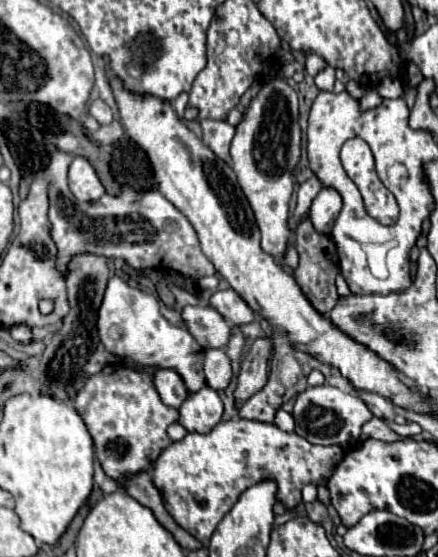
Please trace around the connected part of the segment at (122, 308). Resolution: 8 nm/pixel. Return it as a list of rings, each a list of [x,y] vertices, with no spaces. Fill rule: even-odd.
[[[112,276],[102,300],[102,306],[98,310],[96,330],[100,336],[100,342],[108,352],[114,356],[130,358],[136,364],[142,366],[156,366],[156,368],[170,368],[180,374],[190,394],[198,392],[206,380],[204,380],[204,350],[198,346],[198,342],[192,338],[192,334],[186,328],[172,326],[158,310],[158,298],[152,294],[146,294],[138,288],[130,288],[124,280],[118,276]]]

